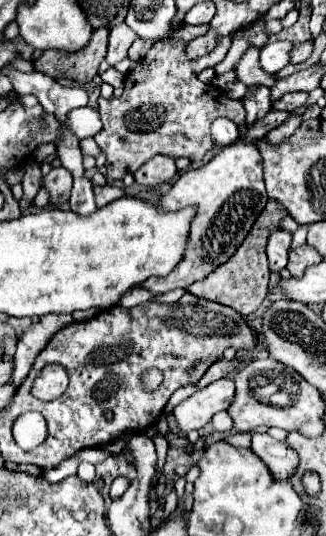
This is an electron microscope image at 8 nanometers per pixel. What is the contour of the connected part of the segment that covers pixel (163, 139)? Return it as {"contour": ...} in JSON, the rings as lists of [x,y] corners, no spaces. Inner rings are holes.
{"contour":[[[181,24],[171,38],[159,40],[147,56],[125,74],[125,88],[121,98],[103,100],[99,98],[99,114],[103,120],[103,130],[95,136],[101,152],[107,156],[107,176],[117,180],[127,172],[135,172],[155,154],[167,154],[173,158],[187,156],[189,160],[201,160],[211,148],[213,140],[209,126],[215,118],[231,118],[245,128],[245,108],[241,100],[223,98],[223,90],[205,88],[197,75],[208,67],[214,67],[222,61],[230,47],[229,36],[220,37],[213,52],[199,60],[189,60],[185,48],[189,40],[208,32],[209,25]]]}

